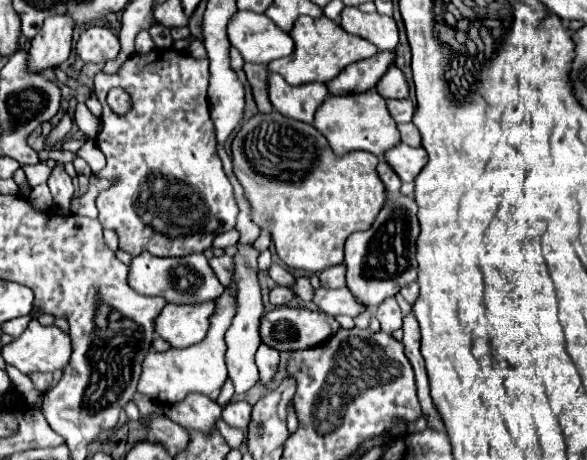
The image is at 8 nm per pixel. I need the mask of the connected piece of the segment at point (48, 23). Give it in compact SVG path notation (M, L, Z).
M48 16L40 32L32 38L28 66L34 72L44 72L46 68L60 66L72 48L74 24L68 16Z

